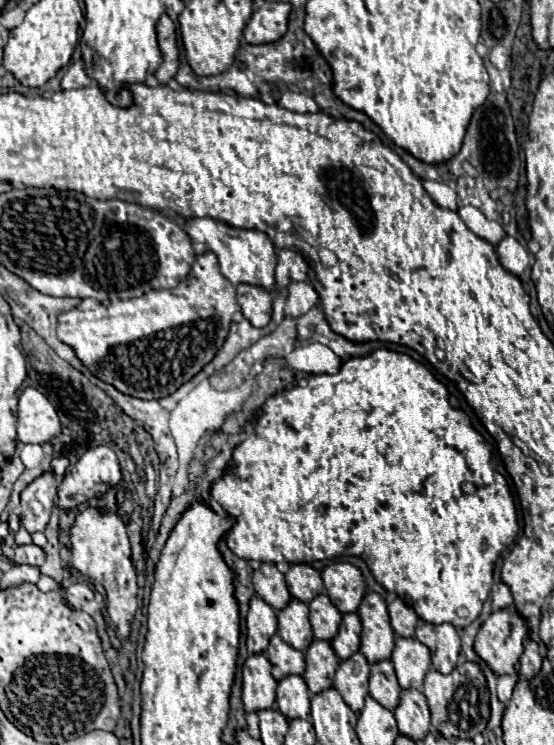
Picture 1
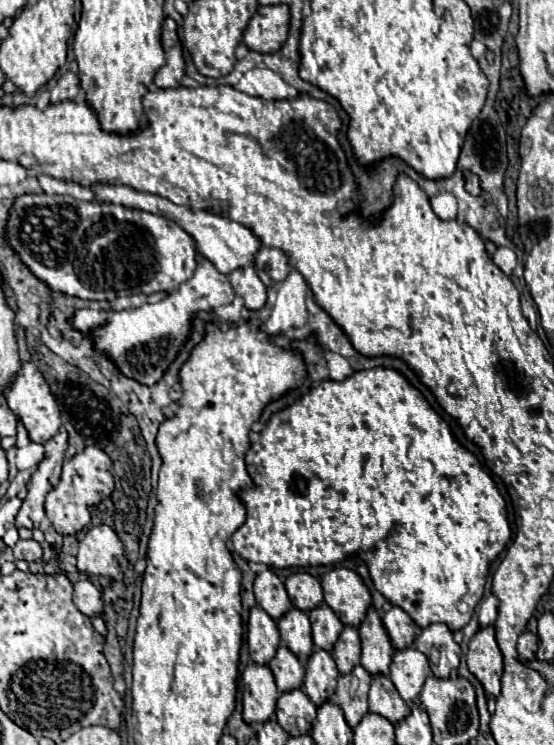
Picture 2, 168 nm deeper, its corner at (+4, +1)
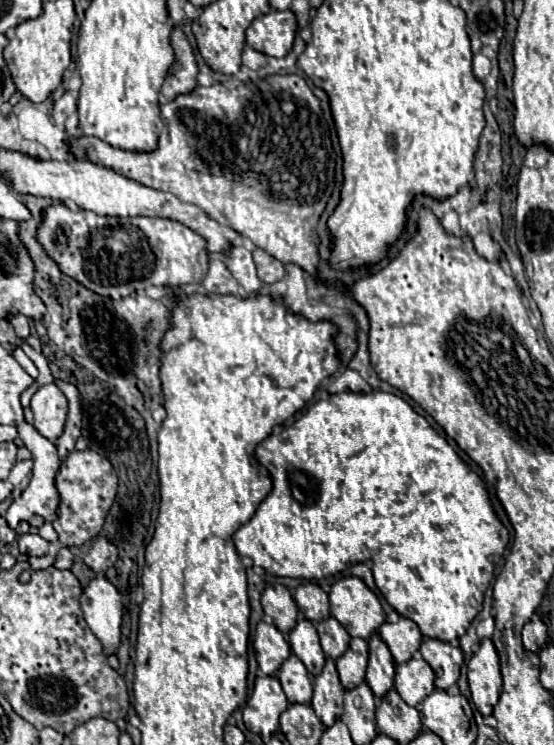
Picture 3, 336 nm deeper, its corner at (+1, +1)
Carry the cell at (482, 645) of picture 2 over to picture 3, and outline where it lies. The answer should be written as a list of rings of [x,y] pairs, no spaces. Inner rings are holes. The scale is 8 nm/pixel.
[[[485,638],[479,644],[479,650],[473,654],[467,676],[469,676],[471,696],[473,696],[477,710],[483,716],[489,716],[493,710],[493,704],[497,704],[499,694],[501,694],[499,656],[489,638]]]

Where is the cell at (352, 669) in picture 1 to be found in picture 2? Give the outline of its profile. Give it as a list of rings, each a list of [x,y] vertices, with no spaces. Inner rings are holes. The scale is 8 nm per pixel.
[[[356,666],[350,674],[342,674],[338,678],[336,700],[350,728],[356,728],[356,724],[360,724],[360,716],[368,712],[370,682],[372,682],[372,676],[362,666]]]

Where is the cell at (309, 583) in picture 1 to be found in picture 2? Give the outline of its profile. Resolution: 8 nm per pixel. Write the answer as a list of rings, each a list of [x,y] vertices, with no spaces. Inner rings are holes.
[[[306,572],[292,574],[290,578],[286,578],[286,590],[292,604],[302,612],[310,612],[312,608],[318,608],[324,600],[320,582]]]

